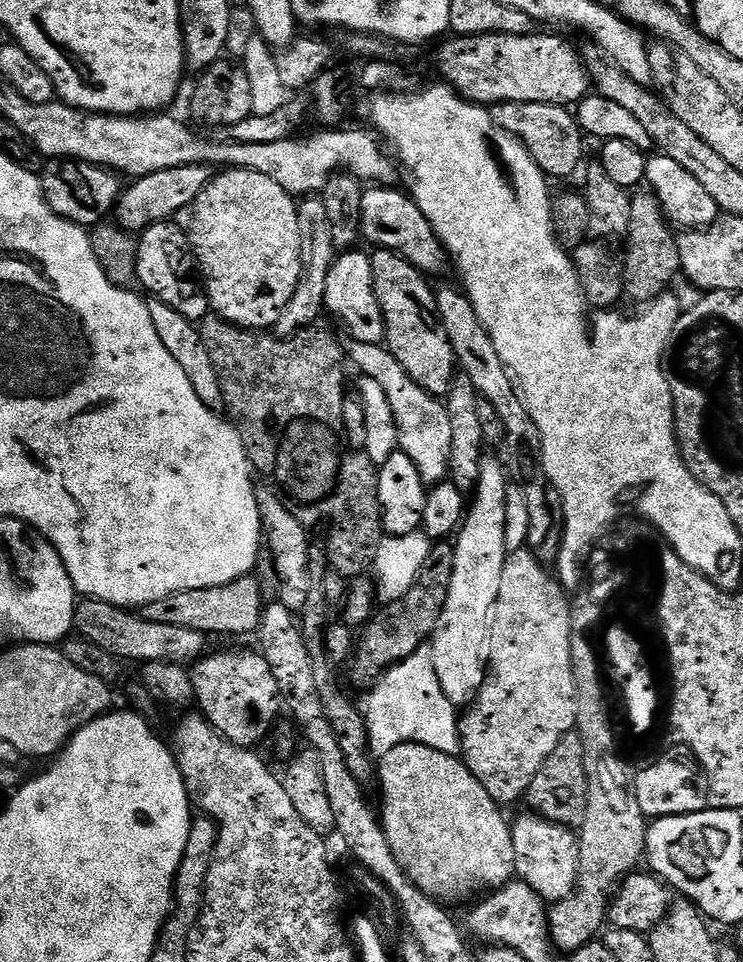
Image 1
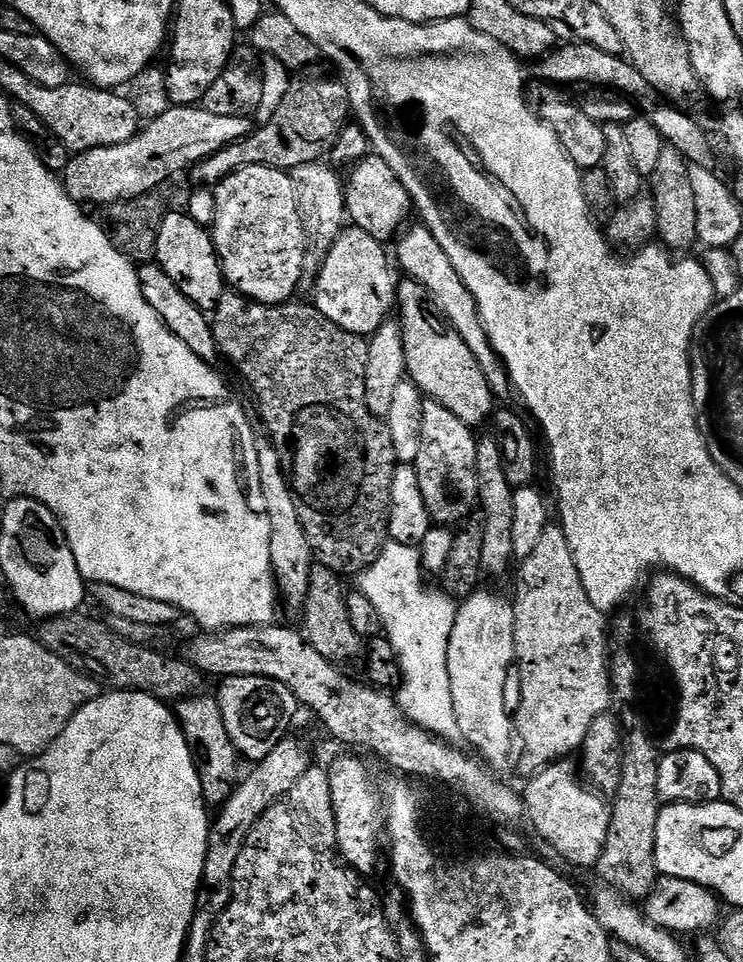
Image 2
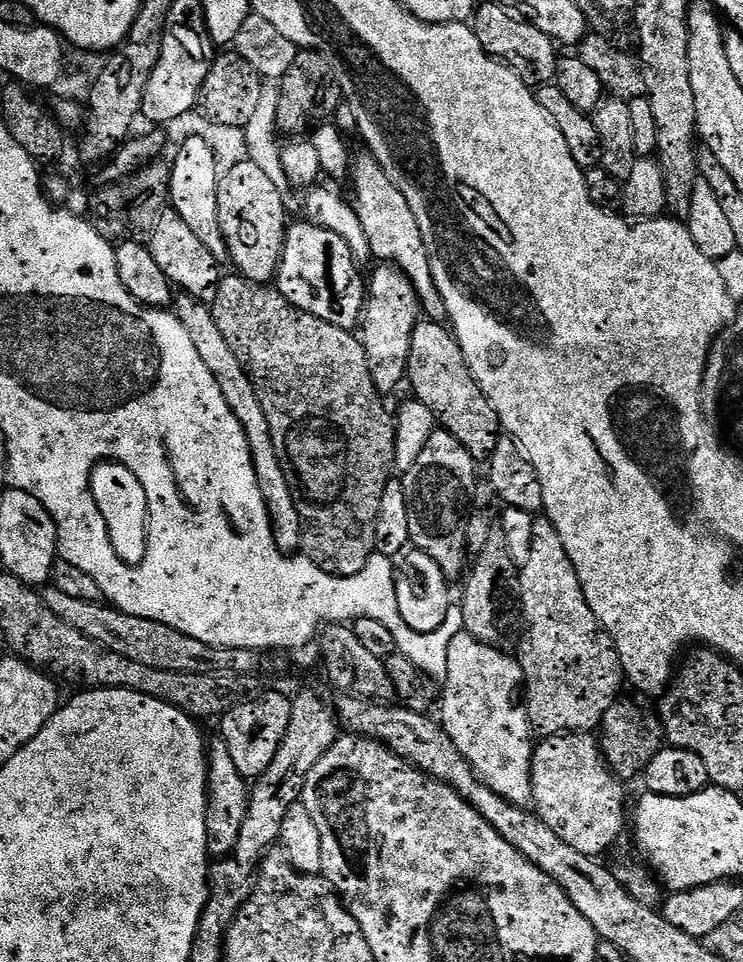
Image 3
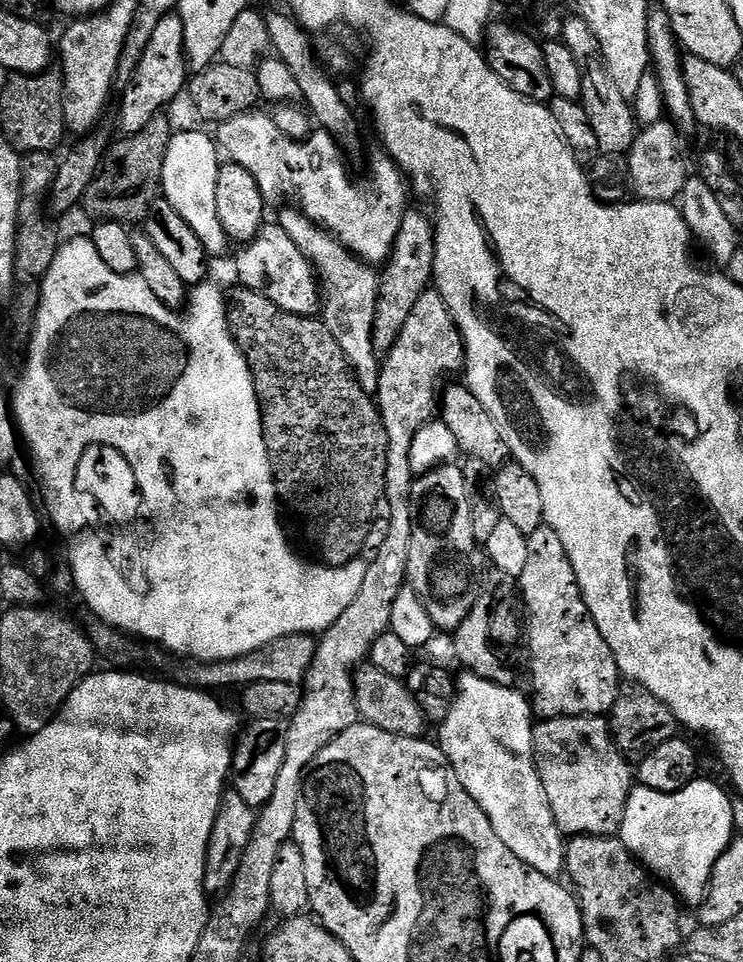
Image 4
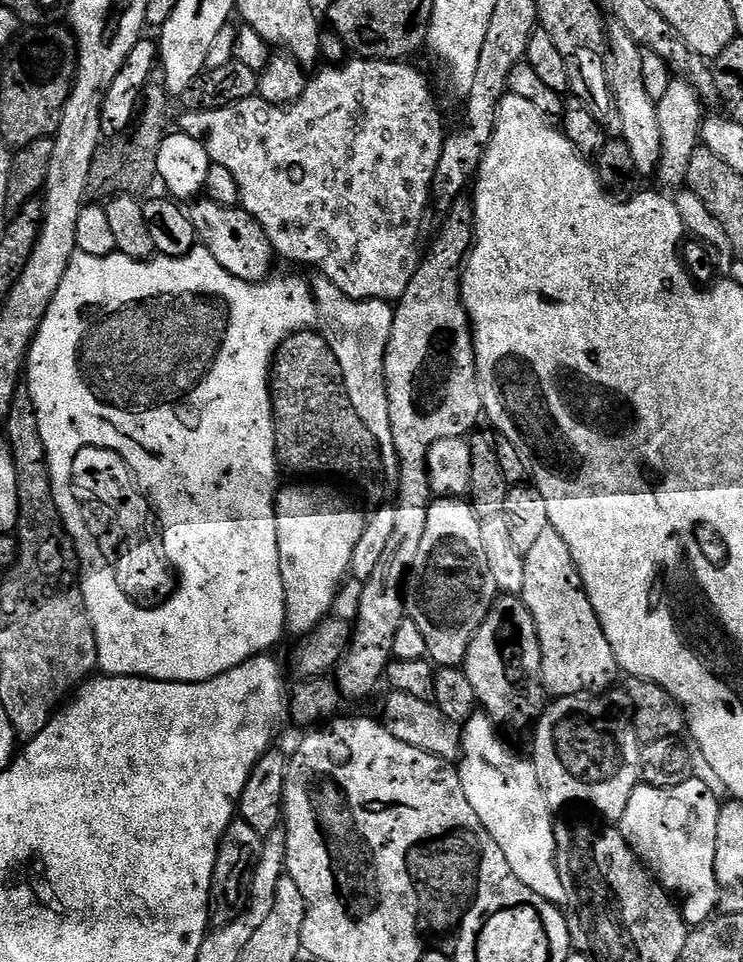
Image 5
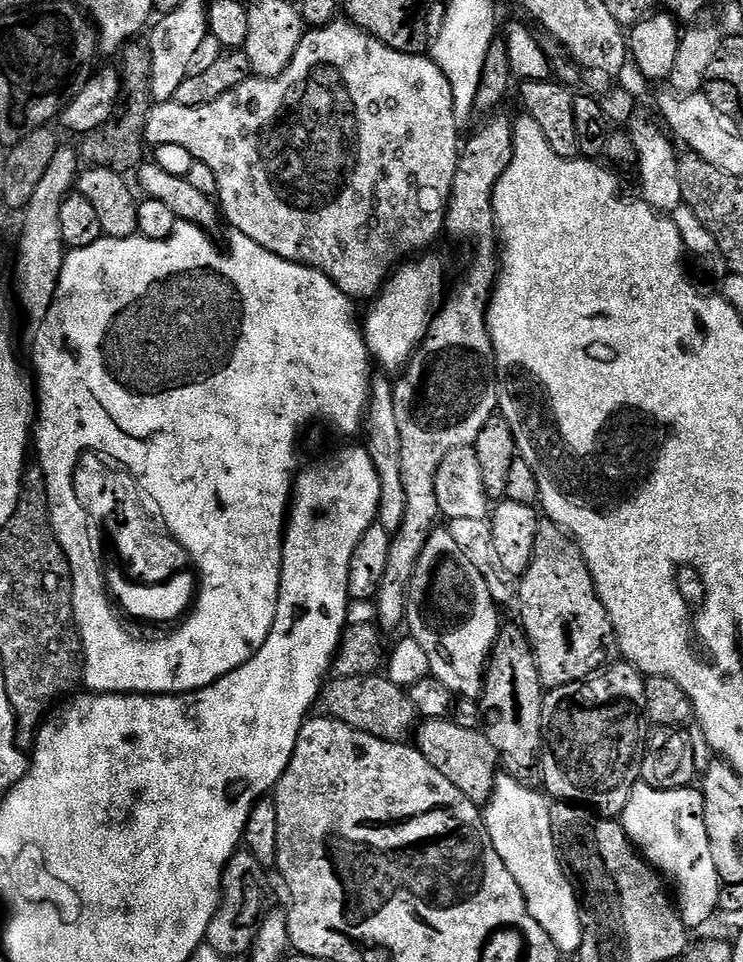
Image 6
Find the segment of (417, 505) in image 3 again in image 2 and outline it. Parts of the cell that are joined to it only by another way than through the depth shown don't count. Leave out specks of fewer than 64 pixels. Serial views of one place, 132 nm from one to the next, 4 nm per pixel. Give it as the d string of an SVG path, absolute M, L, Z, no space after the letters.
M425 402L422 406L417 476L422 502L426 502L428 517L431 518L433 525L459 525L467 521L471 517L468 515L471 514L472 508L474 512L477 507L476 442L477 437L473 429L458 422L458 418L454 418L454 414L446 410L446 406L438 406L431 402Z

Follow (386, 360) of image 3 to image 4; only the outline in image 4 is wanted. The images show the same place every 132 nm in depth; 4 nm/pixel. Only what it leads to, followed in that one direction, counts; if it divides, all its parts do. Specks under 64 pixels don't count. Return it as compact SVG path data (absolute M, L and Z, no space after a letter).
M416 206L409 207L408 213L402 218L402 226L398 226L398 238L394 238L394 246L388 256L388 261L385 262L379 273L378 306L374 314L374 330L372 331L377 353L387 354L394 346L394 342L398 342L398 334L402 334L402 326L406 326L406 318L410 318L410 310L414 310L418 298L422 298L422 294L429 291L433 283L435 253L436 226L433 217L429 213L427 216L422 209Z

